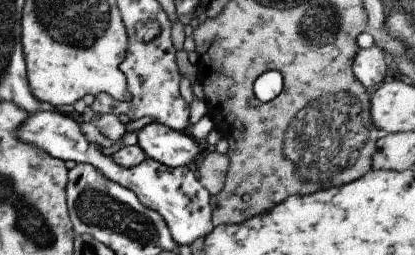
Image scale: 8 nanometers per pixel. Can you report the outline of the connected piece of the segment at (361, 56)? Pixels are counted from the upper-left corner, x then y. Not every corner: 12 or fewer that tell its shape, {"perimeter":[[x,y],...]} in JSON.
{"perimeter":[[377,44],[354,55],[352,70],[365,87],[377,87],[389,72]]}

